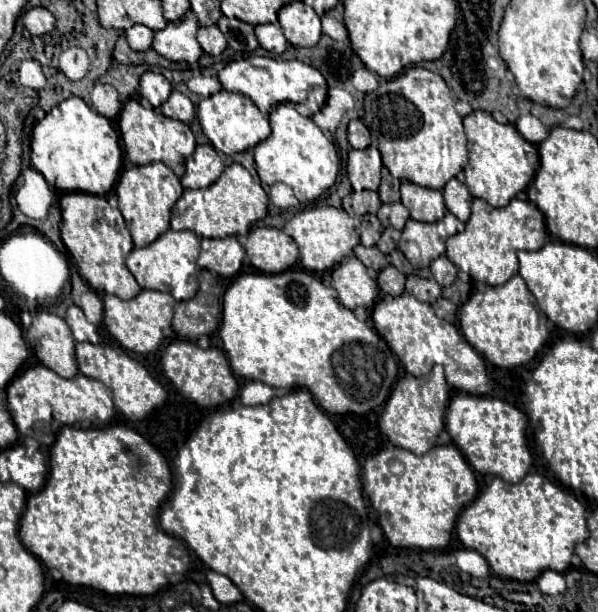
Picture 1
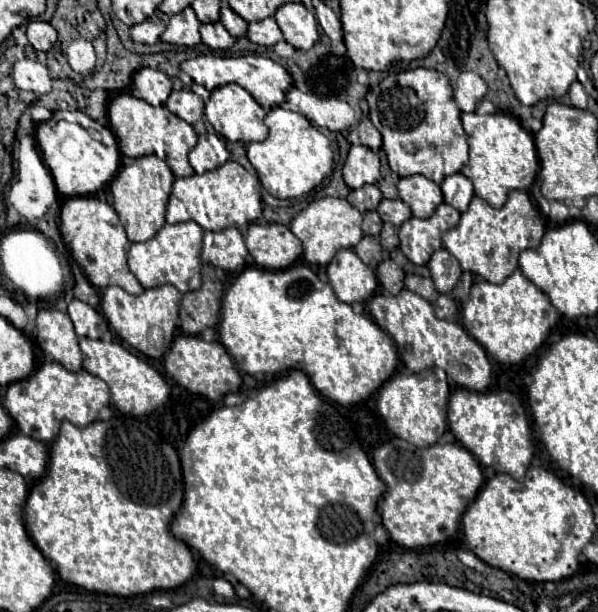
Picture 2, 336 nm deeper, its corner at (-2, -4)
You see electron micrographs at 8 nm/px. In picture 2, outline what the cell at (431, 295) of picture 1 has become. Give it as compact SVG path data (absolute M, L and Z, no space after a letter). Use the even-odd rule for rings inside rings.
M407 274L405 276L405 288L423 296L425 300L429 300L431 304L439 298L439 292L433 286L431 278L423 278L423 276L415 276L415 274Z

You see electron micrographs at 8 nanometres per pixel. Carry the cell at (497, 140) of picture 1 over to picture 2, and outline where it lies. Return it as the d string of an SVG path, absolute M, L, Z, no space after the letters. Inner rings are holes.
M495 112L487 116L463 114L463 128L469 140L469 180L475 186L475 194L487 200L493 208L501 208L511 190L529 190L539 170L539 156L535 150L533 134L521 126L517 118L507 112Z

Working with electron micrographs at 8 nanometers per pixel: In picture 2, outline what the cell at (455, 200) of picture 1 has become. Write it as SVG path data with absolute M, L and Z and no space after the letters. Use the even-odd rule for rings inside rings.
M461 172L445 176L443 182L441 182L441 192L443 192L445 202L459 212L465 212L471 198L475 196L471 180L467 176L463 176Z

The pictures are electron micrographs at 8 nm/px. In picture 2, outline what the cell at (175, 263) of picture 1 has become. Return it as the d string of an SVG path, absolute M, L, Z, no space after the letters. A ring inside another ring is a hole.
M197 222L163 224L163 228L147 242L131 244L129 249L129 270L141 282L143 288L155 288L163 284L173 284L179 292L197 290L201 286L201 242L203 228Z

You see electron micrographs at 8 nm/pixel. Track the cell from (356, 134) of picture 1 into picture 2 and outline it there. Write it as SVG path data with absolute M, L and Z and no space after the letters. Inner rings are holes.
M361 118L361 122L348 133L346 139L350 144L369 146L373 152L379 152L382 147L382 137L369 118Z

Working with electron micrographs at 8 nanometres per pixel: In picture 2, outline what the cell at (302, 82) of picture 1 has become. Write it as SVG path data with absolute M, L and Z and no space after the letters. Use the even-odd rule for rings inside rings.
M247 54L246 56L237 56L237 58L197 56L197 58L191 58L191 60L181 62L179 68L185 74L189 74L195 84L205 86L207 90L213 90L213 88L219 88L219 86L225 86L225 84L235 82L235 84L243 86L265 110L275 108L275 106L281 106L285 102L285 92L293 84L289 72L281 64L273 62L271 58L263 58L263 56L257 54Z

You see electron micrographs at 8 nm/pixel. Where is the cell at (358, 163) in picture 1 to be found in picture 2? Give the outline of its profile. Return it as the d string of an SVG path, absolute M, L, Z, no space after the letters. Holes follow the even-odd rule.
M351 146L343 164L343 180L349 188L375 184L381 178L380 167L378 154L365 146Z

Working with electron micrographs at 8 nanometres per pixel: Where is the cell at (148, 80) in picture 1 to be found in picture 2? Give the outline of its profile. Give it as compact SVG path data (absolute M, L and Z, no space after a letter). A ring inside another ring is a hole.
M139 68L133 76L133 88L151 106L163 106L171 94L171 78L161 70Z

